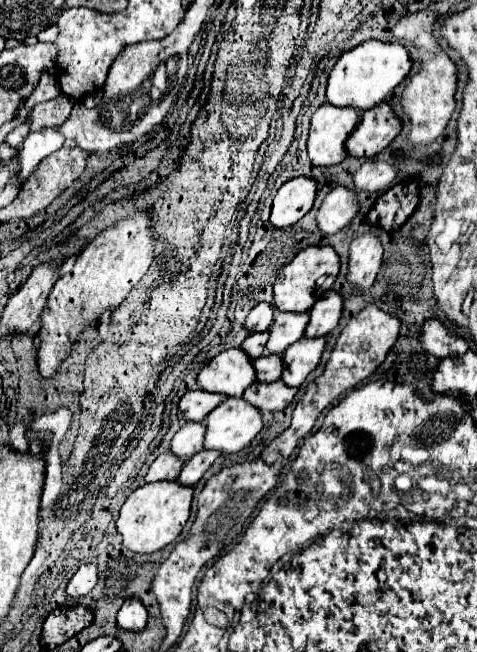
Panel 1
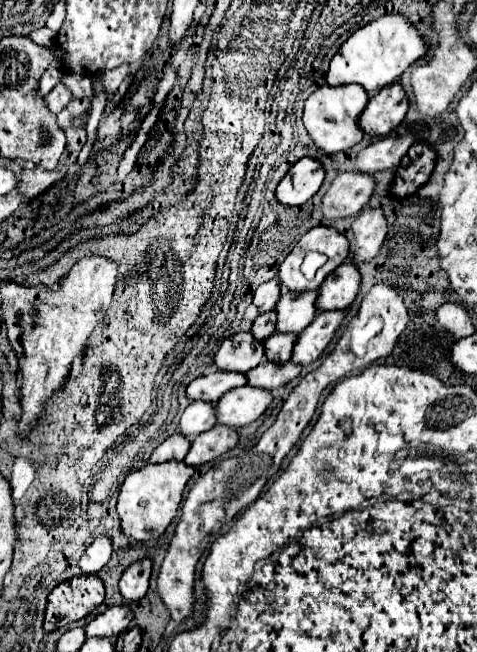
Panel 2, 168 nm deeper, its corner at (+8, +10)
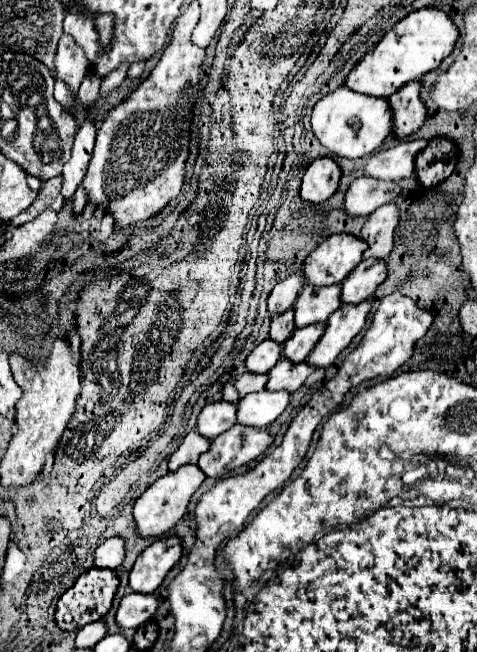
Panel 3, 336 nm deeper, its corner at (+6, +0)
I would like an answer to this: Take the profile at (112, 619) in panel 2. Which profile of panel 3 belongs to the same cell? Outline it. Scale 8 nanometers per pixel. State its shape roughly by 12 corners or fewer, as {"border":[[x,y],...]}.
{"border":[[125,594],[117,624],[135,630],[153,618],[155,594]]}

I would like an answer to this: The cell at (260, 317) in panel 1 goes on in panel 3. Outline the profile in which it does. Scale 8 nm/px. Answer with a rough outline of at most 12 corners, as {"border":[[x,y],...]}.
{"border":[[291,274],[267,300],[273,316],[295,304],[305,286],[303,274]]}

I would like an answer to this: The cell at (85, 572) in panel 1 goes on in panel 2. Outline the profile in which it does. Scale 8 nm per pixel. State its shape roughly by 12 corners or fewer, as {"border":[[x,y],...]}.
{"border":[[97,538],[79,558],[81,574],[95,574],[111,556],[111,540]]}

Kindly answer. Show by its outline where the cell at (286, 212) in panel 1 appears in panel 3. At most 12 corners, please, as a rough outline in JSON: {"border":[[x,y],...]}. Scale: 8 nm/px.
{"border":[[325,156],[303,176],[301,198],[331,198],[341,180],[339,164]]}

